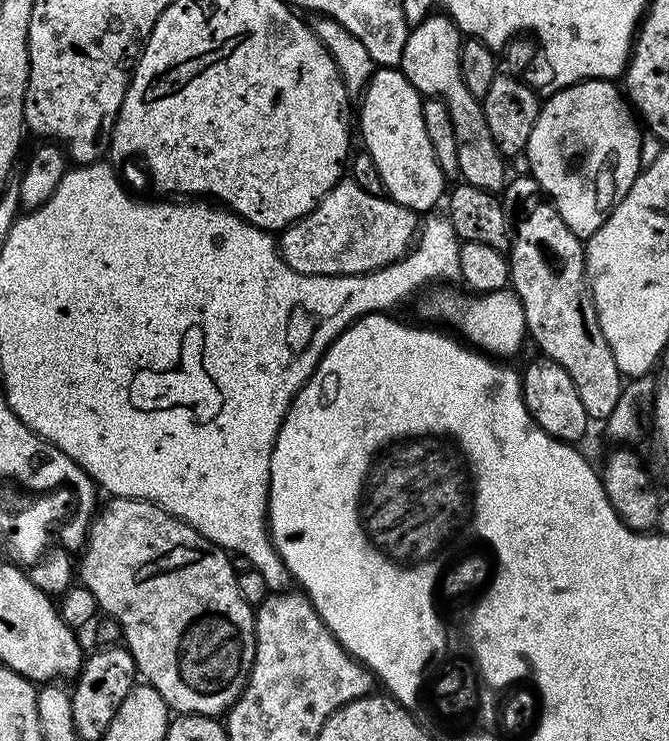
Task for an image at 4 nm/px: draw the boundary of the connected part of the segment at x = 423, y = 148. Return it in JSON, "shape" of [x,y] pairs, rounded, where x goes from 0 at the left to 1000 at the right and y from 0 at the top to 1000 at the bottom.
{"shape":[[[564,90],[535,140],[538,184],[544,188],[541,200],[559,213],[559,224],[565,224],[565,235],[571,235],[578,269],[623,289],[644,287],[650,282],[646,279],[665,269],[667,239],[655,224],[655,213],[649,213],[637,165],[631,165],[634,135],[628,123],[605,105],[596,90]]]}

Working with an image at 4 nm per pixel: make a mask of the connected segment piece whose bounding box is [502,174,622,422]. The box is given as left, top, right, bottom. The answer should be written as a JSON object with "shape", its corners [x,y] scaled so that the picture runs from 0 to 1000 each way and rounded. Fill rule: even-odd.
{"shape":[[[794,235],[767,236],[750,255],[750,274],[762,298],[762,389],[780,408],[788,452],[794,463],[797,459],[813,474],[809,476],[818,484],[834,489],[834,494],[852,505],[852,516],[858,516],[858,526],[864,526],[864,537],[876,552],[880,568],[907,570],[912,559],[918,559],[918,548],[924,548],[930,509],[924,489],[918,489],[918,478],[900,451],[900,440],[894,440],[891,414],[879,386],[879,368],[873,366],[873,329],[868,320],[858,317],[846,300],[840,300],[834,283],[824,270],[815,267],[807,248]]]}

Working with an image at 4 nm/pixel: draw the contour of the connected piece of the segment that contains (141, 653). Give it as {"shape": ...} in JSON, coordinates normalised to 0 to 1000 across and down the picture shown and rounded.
{"shape":[[[187,669],[167,672],[155,687],[151,684],[142,692],[129,719],[132,735],[126,740],[126,762],[118,762],[117,772],[126,776],[124,792],[132,794],[143,808],[145,822],[160,835],[170,837],[179,843],[179,857],[191,881],[200,888],[205,908],[247,943],[253,957],[263,964],[291,964],[296,966],[333,968],[347,950],[365,935],[365,927],[380,899],[383,881],[383,829],[378,816],[362,807],[362,796],[356,796],[356,767],[347,762],[348,752],[323,734],[317,734],[302,721],[296,721],[263,696],[254,695],[233,680],[217,675],[196,675]]]}

